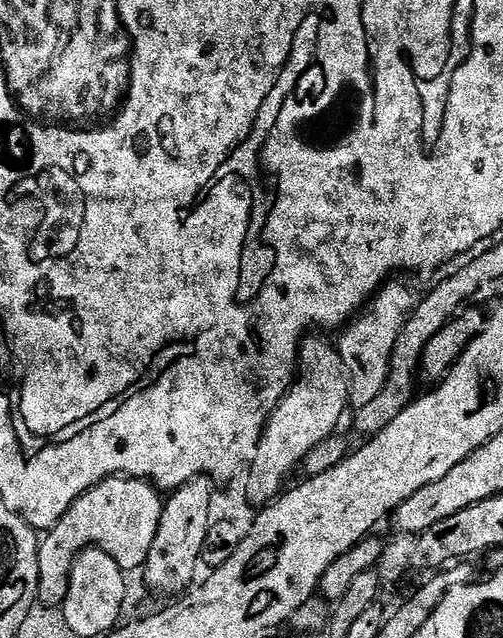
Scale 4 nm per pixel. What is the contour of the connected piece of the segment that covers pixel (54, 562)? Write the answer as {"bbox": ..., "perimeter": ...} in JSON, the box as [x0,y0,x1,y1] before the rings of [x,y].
{"bbox":[38,476,164,605],"perimeter":[[[109,476],[88,492],[77,498],[70,510],[53,528],[47,529],[40,541],[38,554],[38,590],[41,605],[63,605],[68,593],[68,579],[72,564],[86,548],[101,548],[125,570],[143,569],[148,561],[150,546],[154,546],[154,534],[158,534],[158,522],[162,522],[164,500],[161,489],[151,480],[138,476]]]}

